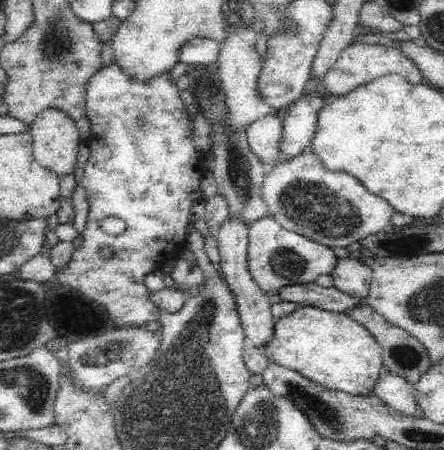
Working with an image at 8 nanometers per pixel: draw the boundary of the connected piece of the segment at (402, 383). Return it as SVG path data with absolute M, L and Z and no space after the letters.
M383 371L375 383L374 393L401 414L414 416L417 410L416 385L412 385L407 379L397 374Z

